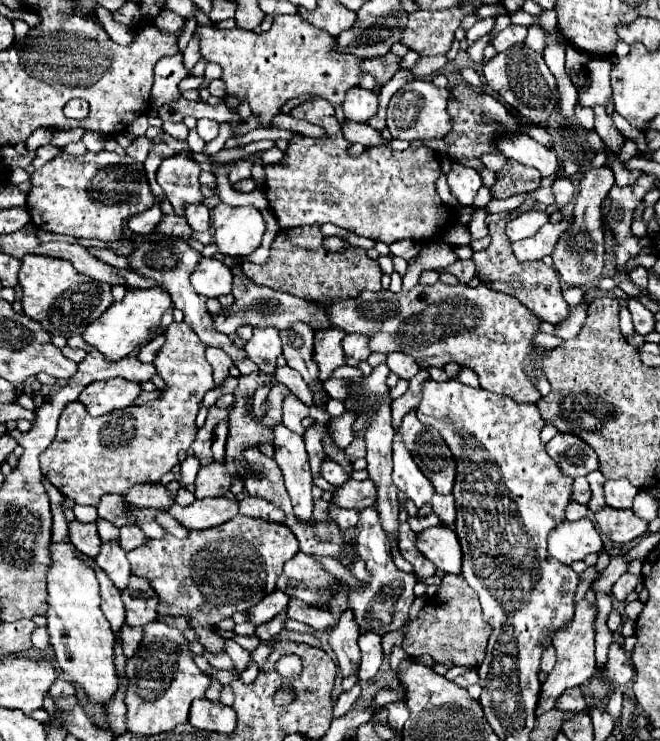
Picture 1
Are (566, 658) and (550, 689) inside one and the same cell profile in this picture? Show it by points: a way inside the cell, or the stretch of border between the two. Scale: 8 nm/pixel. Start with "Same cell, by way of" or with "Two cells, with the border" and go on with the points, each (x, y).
Same cell, by way of (564, 674)

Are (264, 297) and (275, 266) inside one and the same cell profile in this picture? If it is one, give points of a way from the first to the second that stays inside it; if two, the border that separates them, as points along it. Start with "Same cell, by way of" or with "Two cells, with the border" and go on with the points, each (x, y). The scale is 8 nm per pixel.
Two cells, with the border (242, 269), (259, 286), (288, 292), (293, 296), (316, 303)

